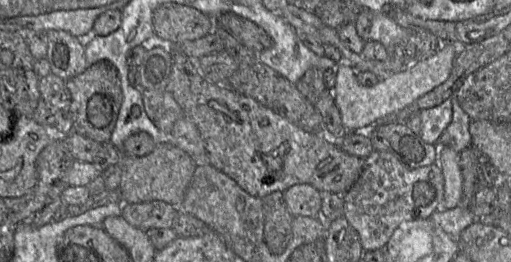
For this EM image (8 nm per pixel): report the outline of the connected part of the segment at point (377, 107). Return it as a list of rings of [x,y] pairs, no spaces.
[[[443,42],[432,55],[387,78],[380,78],[380,81],[374,86],[361,85],[356,77],[357,70],[349,63],[338,64],[337,81],[333,89],[334,104],[340,111],[346,131],[368,131],[372,127],[382,124],[389,115],[409,106],[442,84],[449,77],[457,54],[466,45],[462,42]]]

